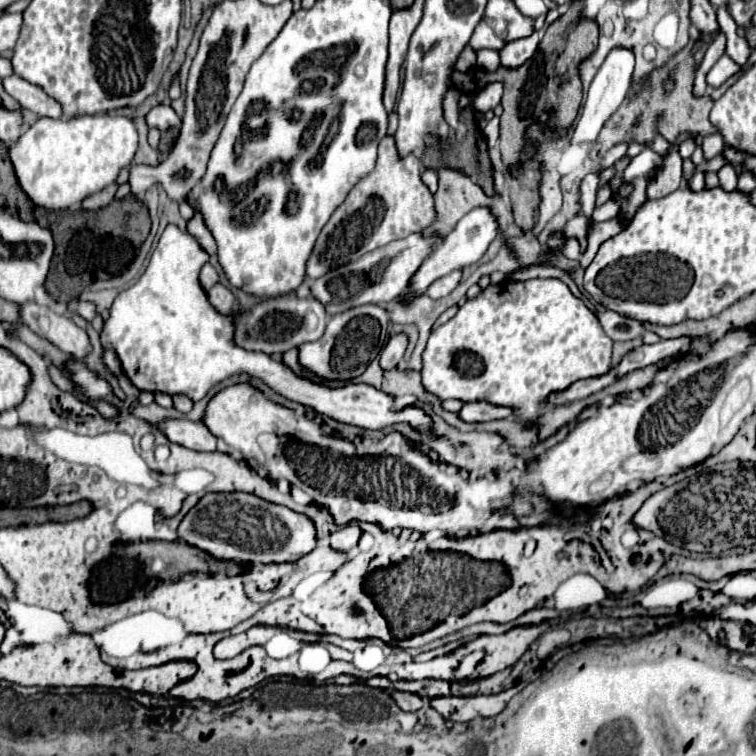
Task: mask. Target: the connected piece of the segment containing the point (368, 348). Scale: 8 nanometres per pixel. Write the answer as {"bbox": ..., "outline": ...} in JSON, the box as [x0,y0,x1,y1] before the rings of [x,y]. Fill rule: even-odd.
{"bbox":[298,307,388,381],"outline":[[[352,307],[340,315],[330,317],[322,341],[302,343],[298,347],[298,363],[326,381],[350,381],[362,375],[372,359],[378,357],[386,343],[388,313],[382,307]]]}

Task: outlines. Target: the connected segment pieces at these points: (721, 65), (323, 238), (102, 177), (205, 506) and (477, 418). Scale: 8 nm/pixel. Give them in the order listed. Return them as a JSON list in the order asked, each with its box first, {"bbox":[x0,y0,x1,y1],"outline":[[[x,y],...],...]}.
[{"bbox":[706,53,750,89],"outline":[[[726,53],[714,63],[714,67],[708,71],[706,75],[706,83],[708,87],[714,87],[718,89],[720,85],[724,85],[730,77],[738,75],[740,71],[748,71],[750,69],[750,63],[744,63],[744,65],[738,65],[736,61],[732,61]]]},{"bbox":[306,137,436,279],"outline":[[[384,137],[378,145],[376,167],[352,187],[346,201],[332,213],[318,235],[312,255],[306,261],[306,277],[318,279],[336,267],[356,261],[360,255],[390,243],[392,239],[402,239],[410,233],[426,229],[436,213],[432,193],[422,183],[420,173],[422,163],[414,155],[396,159],[394,139]]]},{"bbox":[10,115,138,209],"outline":[[[84,115],[80,119],[38,119],[10,147],[10,159],[24,193],[40,207],[68,209],[116,181],[138,149],[132,119],[122,115]]]},{"bbox":[178,491,318,563],"outline":[[[242,491],[206,493],[180,521],[178,537],[216,559],[236,563],[292,563],[318,543],[314,523],[306,515]]]},{"bbox":[458,403,512,423],"outline":[[[466,403],[458,415],[466,423],[482,423],[482,421],[492,421],[492,419],[504,419],[510,417],[512,411],[508,407],[488,407],[488,403]]]}]

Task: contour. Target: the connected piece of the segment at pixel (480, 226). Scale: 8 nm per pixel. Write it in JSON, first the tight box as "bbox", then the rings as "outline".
{"bbox":[410,207,498,293],"outline":[[[490,207],[472,209],[468,215],[464,215],[464,219],[460,219],[456,229],[444,237],[440,247],[436,247],[436,251],[422,263],[420,271],[416,273],[416,279],[412,279],[412,291],[410,293],[424,293],[428,289],[428,285],[432,281],[436,281],[438,277],[444,277],[450,271],[464,269],[468,265],[478,263],[480,257],[488,251],[488,245],[496,239],[496,235],[498,235],[498,219],[492,213],[492,209]]]}

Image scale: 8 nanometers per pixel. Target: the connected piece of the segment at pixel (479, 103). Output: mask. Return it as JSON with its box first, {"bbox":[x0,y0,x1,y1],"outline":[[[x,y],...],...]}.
{"bbox":[474,81,502,113],"outline":[[[496,81],[496,83],[490,83],[488,87],[484,87],[476,99],[474,99],[474,109],[476,111],[482,111],[486,113],[488,109],[494,109],[502,99],[502,83]]]}

